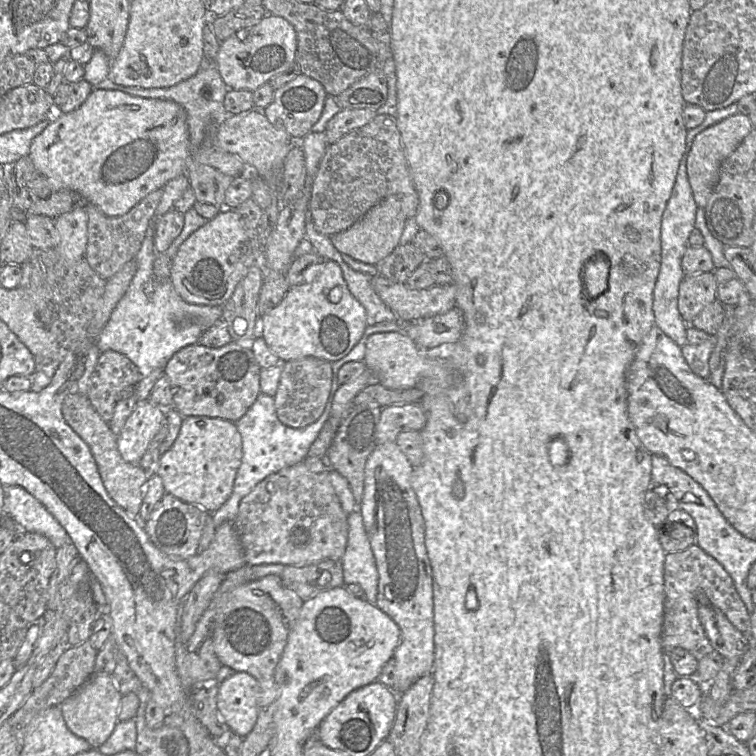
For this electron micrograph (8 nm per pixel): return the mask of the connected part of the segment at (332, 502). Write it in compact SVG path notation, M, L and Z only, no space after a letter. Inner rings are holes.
M306 457L304 460L295 464L294 466L285 468L280 472L267 477L261 481L251 493L241 500L237 516L233 522L238 533L246 565L254 566L264 564L283 564L285 566L294 566L315 564L326 559L342 559L348 540L348 514L342 509L340 500L331 484L331 470L332 469L325 458Z

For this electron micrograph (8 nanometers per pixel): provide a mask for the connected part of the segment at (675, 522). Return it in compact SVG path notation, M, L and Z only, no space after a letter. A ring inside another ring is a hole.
M677 509L670 512L665 522L657 529L658 539L666 553L681 551L695 544L695 521L683 510Z

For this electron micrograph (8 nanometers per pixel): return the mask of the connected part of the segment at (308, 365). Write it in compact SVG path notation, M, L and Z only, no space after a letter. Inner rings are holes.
M313 356L281 363L283 369L273 397L276 415L288 427L307 427L318 420L325 409L332 386L332 364Z

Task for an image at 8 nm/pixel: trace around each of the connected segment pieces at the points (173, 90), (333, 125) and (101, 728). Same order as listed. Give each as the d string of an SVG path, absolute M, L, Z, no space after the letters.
M206 62L198 72L187 80L184 80L174 86L166 88L139 88L126 87L115 84L110 78L106 78L93 89L118 90L128 93L132 96L172 100L180 104L187 114L187 127L189 132L190 144L193 148L200 148L206 135L206 129L209 124L216 125L216 128L227 118L232 116L224 107L224 98L230 89L223 81L215 62Z
M341 109L326 125L324 133L327 137L327 146L352 130L364 126L376 115L377 113L370 109Z
M106 673L93 674L74 694L61 704L61 712L67 728L84 739L92 748L100 747L112 733L118 722L118 711L122 695L114 680Z

